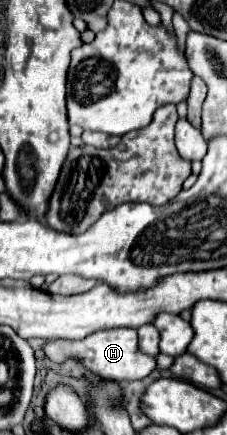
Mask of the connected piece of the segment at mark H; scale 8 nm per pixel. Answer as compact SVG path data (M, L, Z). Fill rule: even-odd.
M109 329L109 331L99 331L91 333L89 337L81 341L65 341L65 339L55 339L45 345L47 357L51 357L55 363L61 363L63 359L77 357L81 365L99 375L101 379L113 379L113 381L133 381L133 379L145 379L155 367L157 361L155 357L143 353L139 349L139 339L135 329Z

